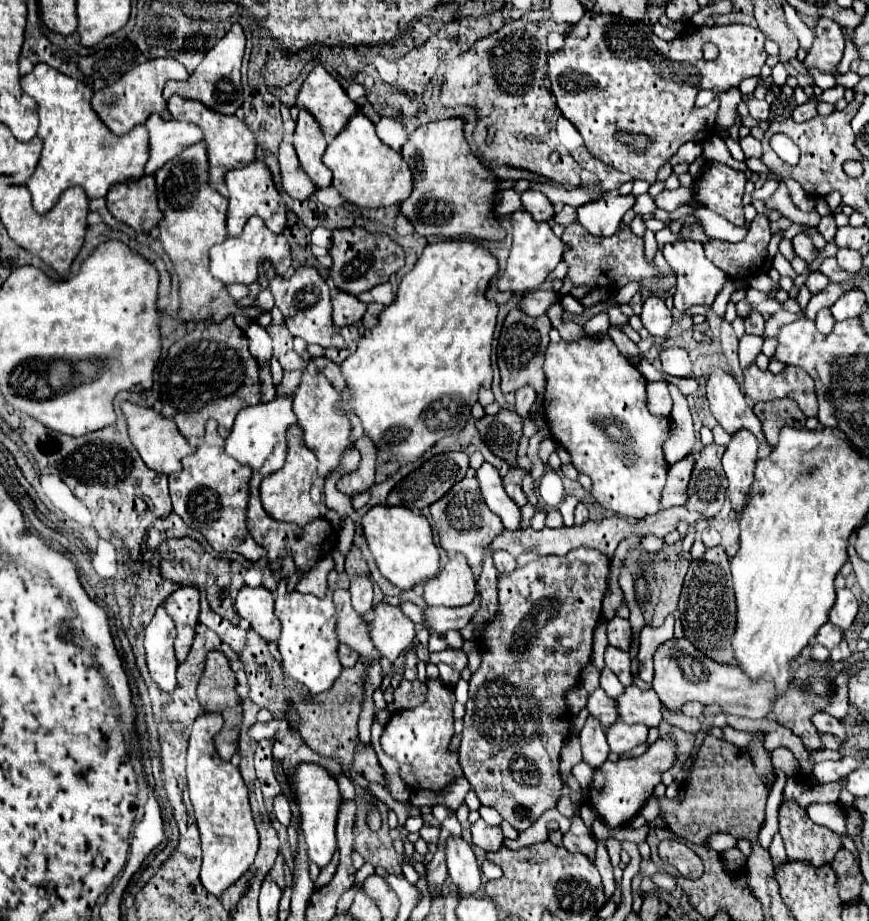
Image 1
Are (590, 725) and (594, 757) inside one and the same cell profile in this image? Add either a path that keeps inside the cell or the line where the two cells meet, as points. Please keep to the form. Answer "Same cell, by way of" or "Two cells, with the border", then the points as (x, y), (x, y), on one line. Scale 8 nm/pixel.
Same cell, by way of (588, 741)

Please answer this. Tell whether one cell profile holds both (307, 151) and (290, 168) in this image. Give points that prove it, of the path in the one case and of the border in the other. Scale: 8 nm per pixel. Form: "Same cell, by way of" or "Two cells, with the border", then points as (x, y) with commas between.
Two cells, with the border (292, 143), (303, 170), (307, 173), (316, 189)

